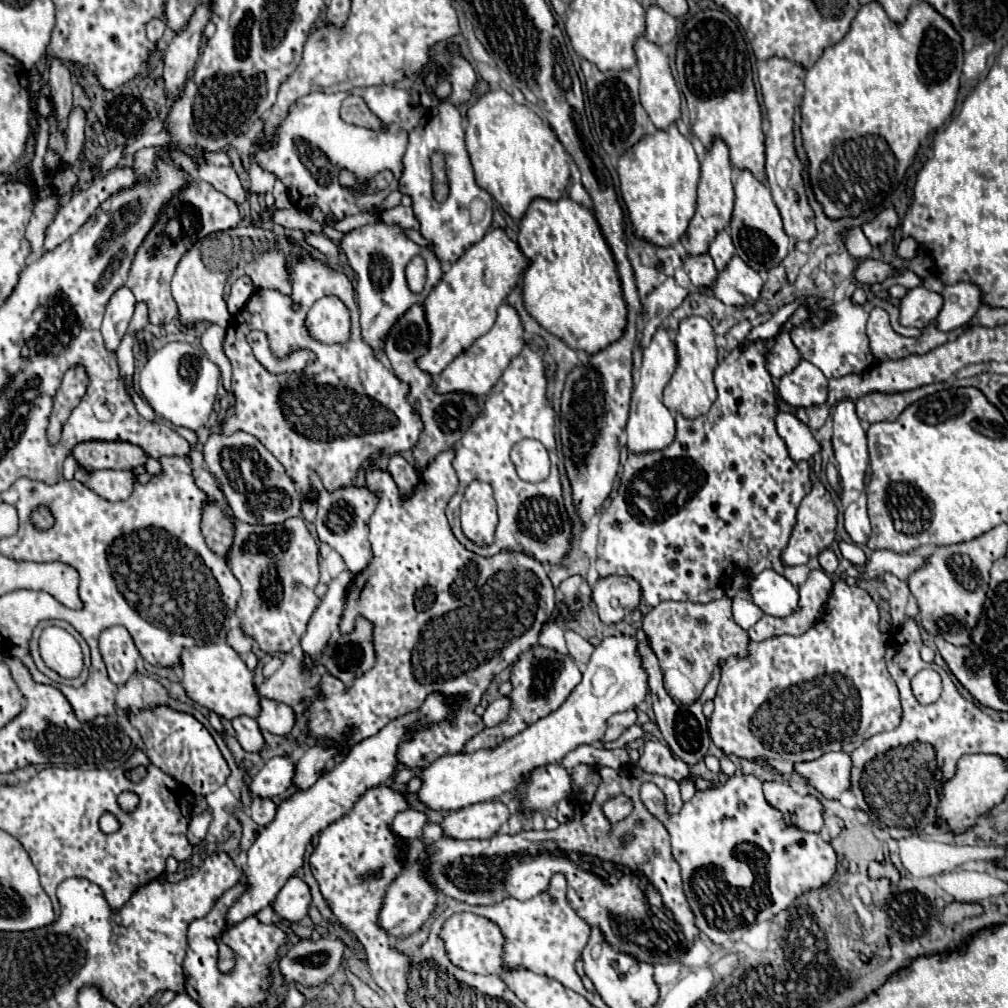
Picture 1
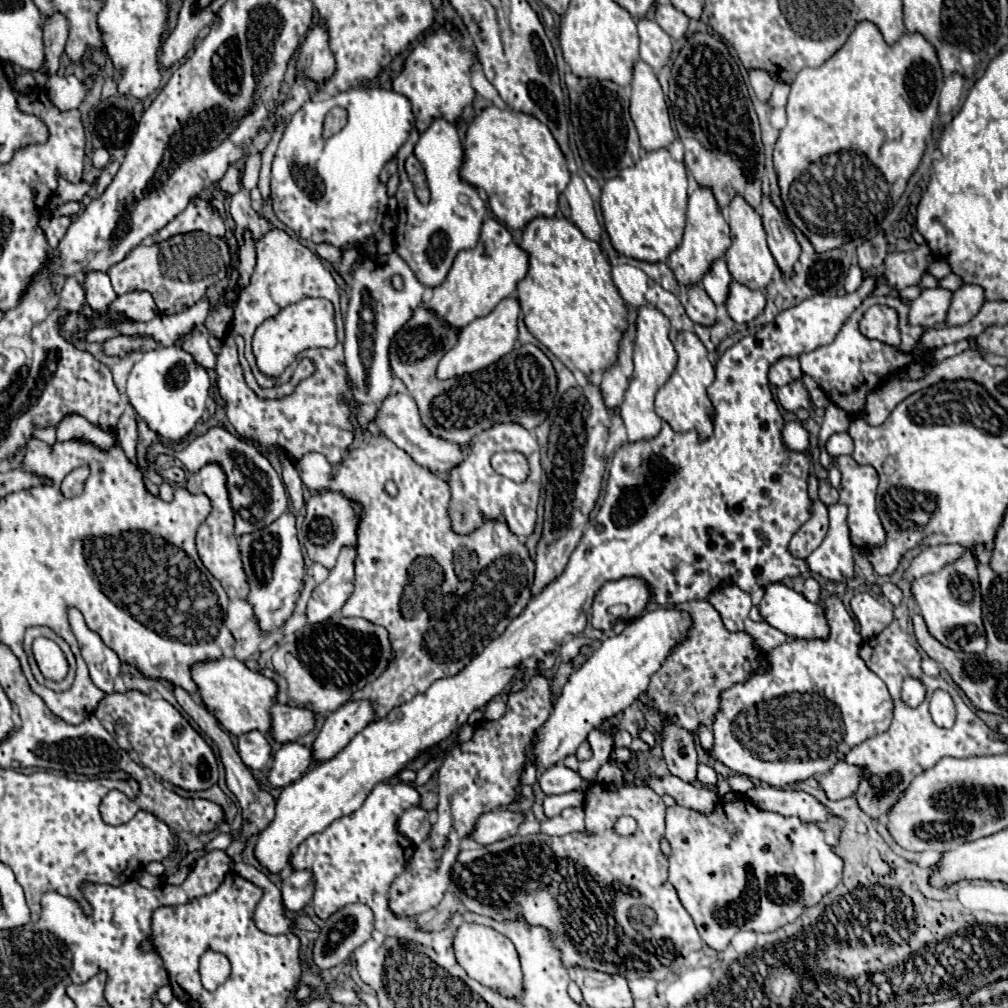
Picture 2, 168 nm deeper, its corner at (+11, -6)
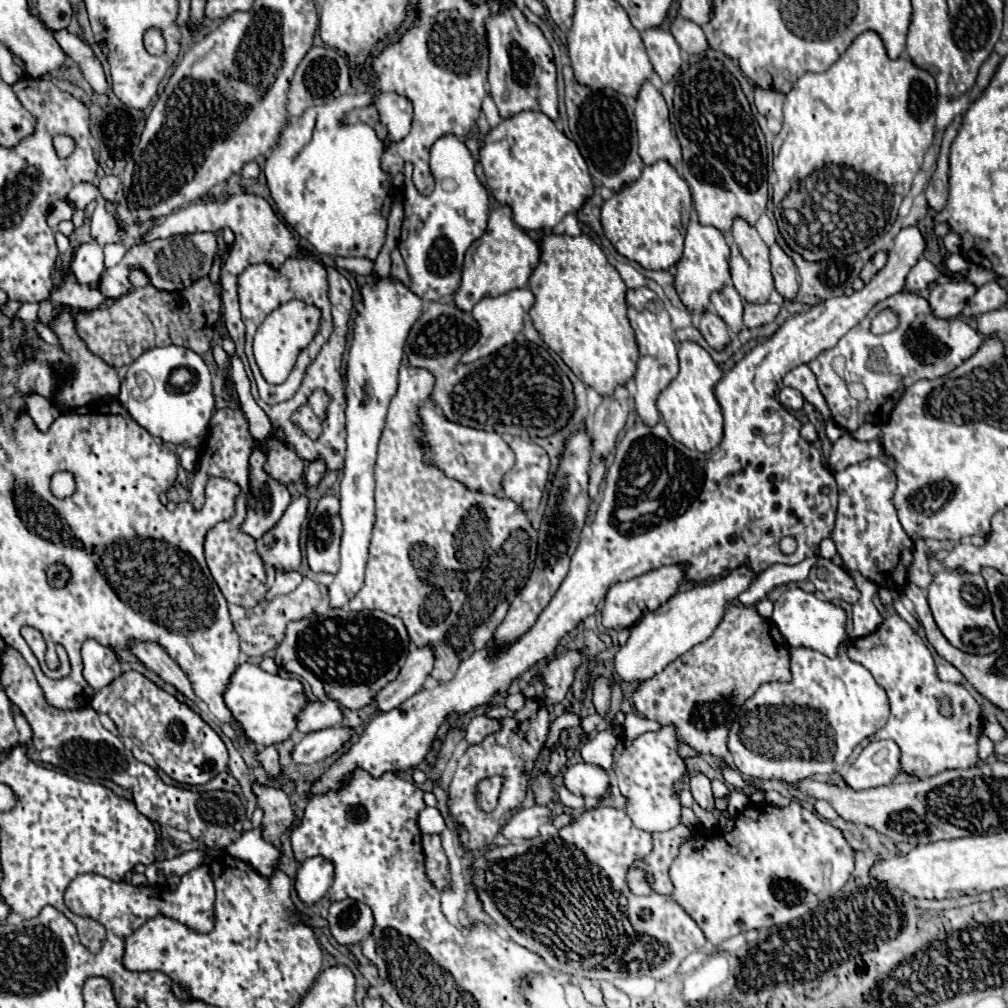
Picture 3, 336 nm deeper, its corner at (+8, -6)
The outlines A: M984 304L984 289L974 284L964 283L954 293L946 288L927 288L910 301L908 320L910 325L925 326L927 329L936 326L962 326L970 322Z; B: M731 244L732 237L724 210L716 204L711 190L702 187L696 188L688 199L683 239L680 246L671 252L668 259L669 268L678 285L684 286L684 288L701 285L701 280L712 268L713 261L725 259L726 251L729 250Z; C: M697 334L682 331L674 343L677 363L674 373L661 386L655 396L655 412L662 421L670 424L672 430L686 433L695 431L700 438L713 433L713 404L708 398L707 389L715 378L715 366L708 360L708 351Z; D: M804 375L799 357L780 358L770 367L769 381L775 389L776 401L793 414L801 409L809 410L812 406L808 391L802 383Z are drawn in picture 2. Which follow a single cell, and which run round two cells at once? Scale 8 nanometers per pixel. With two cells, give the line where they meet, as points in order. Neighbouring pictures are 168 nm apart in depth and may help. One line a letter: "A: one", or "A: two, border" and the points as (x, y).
A: two, border (953, 293), (945, 315), (944, 325)
B: one
C: one
D: two, border (801, 382), (794, 380), (774, 388)

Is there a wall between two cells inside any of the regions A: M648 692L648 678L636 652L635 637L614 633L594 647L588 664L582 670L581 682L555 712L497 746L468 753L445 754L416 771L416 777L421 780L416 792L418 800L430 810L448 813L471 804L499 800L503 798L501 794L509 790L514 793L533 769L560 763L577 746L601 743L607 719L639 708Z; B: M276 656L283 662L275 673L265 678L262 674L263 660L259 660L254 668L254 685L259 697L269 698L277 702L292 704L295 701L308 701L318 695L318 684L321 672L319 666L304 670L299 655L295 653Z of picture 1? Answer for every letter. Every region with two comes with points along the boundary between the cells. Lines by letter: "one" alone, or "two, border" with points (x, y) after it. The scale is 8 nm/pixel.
A: one
B: one

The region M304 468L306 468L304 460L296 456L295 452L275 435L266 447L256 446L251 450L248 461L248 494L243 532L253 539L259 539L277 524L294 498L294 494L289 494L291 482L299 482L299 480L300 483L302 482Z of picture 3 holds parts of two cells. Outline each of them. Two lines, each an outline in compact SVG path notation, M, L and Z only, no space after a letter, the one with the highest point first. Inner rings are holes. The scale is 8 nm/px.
M274 435L263 449L267 458L265 468L271 478L288 486L291 482L302 482L306 468L304 460L296 456L284 441Z
M256 446L251 450L248 461L248 494L246 501L246 518L243 521L243 532L252 536L253 539L259 539L268 530L271 530L281 519L283 513L292 502L294 494L289 494L290 486L271 478L267 474L265 464L267 462L266 451L262 446Z

